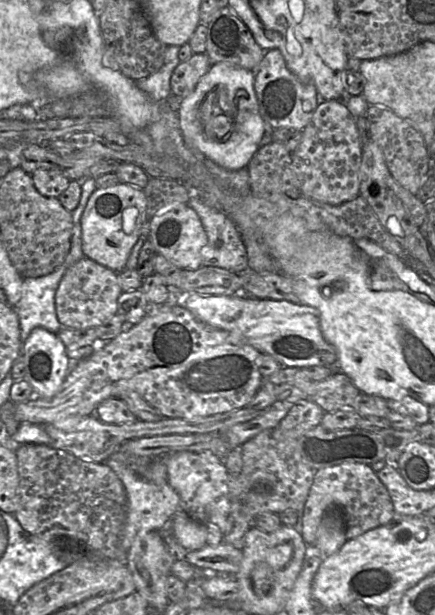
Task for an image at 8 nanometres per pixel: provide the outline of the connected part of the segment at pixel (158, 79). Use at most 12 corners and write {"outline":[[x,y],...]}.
{"outline":[[167,46],[163,66],[135,81],[156,102],[171,95],[170,79],[180,63],[180,46]]}

